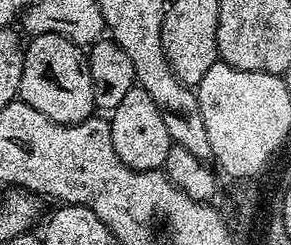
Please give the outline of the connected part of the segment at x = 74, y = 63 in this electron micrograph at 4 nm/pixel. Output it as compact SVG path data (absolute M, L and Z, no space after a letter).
M45 34L30 38L25 43L26 55L24 56L24 72L20 76L18 98L27 102L36 112L44 112L48 120L60 124L76 124L95 113L96 107L92 100L92 80L86 67L87 55L83 47L72 44L72 40L64 40L64 36Z

